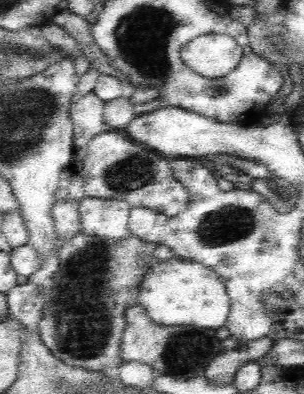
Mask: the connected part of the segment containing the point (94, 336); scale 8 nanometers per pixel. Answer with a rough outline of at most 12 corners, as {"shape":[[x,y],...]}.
{"shape":[[80,233],[57,250],[37,331],[117,378],[155,243]]}

